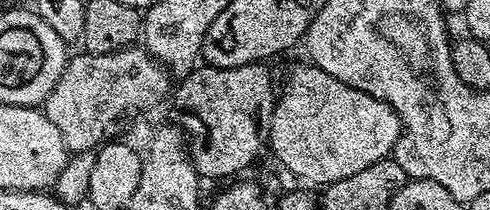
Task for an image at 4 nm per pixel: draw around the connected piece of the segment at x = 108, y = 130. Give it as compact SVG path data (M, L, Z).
M141 45L127 46L125 50L117 50L111 54L88 54L79 52L67 61L60 80L56 80L56 88L47 96L44 113L56 128L60 128L60 136L64 136L64 144L70 152L90 152L107 140L119 137L122 121L137 110L154 110L162 101L172 94L172 75L158 59L153 58Z

